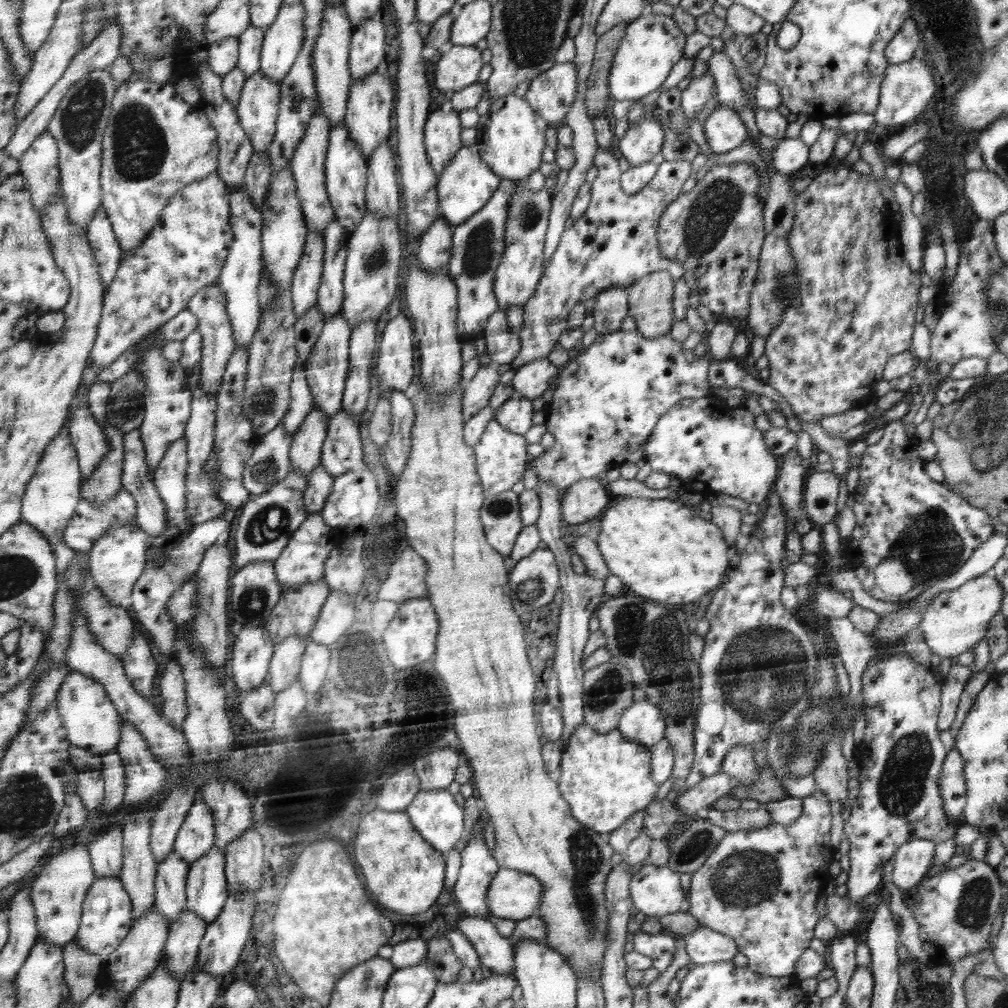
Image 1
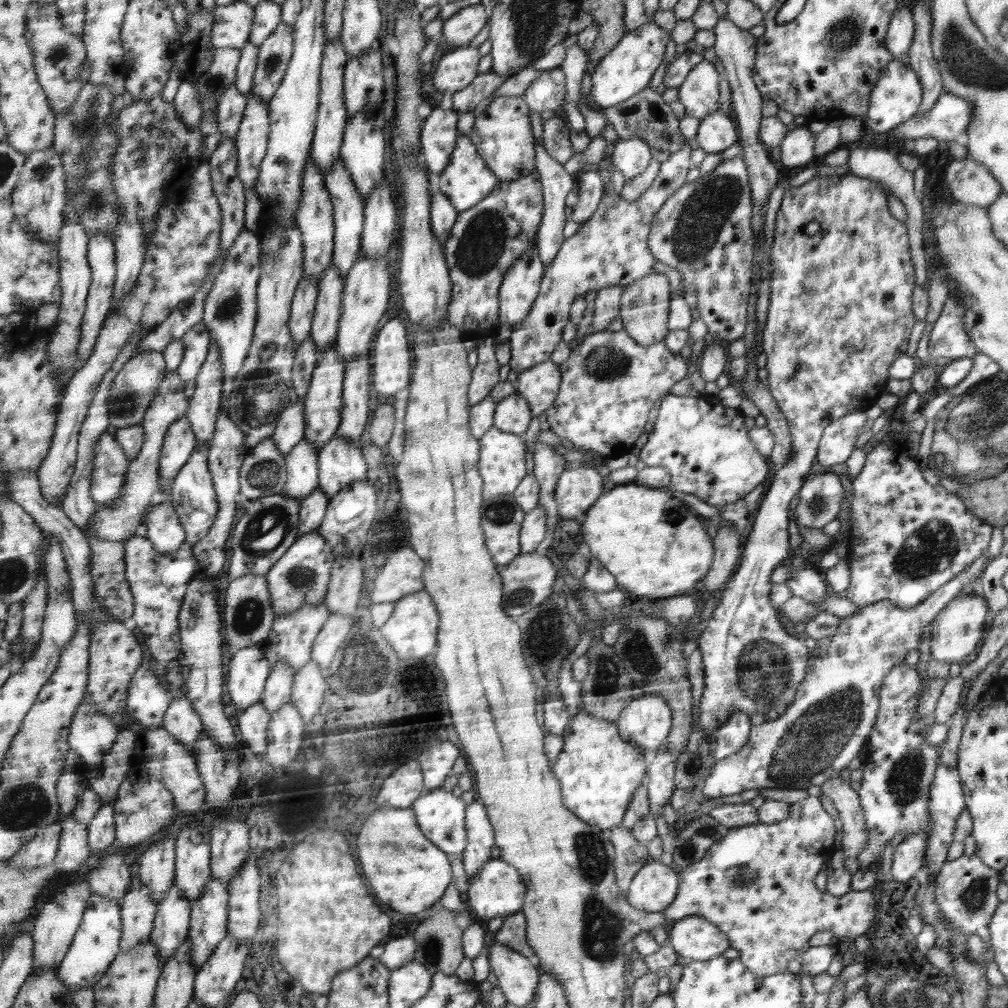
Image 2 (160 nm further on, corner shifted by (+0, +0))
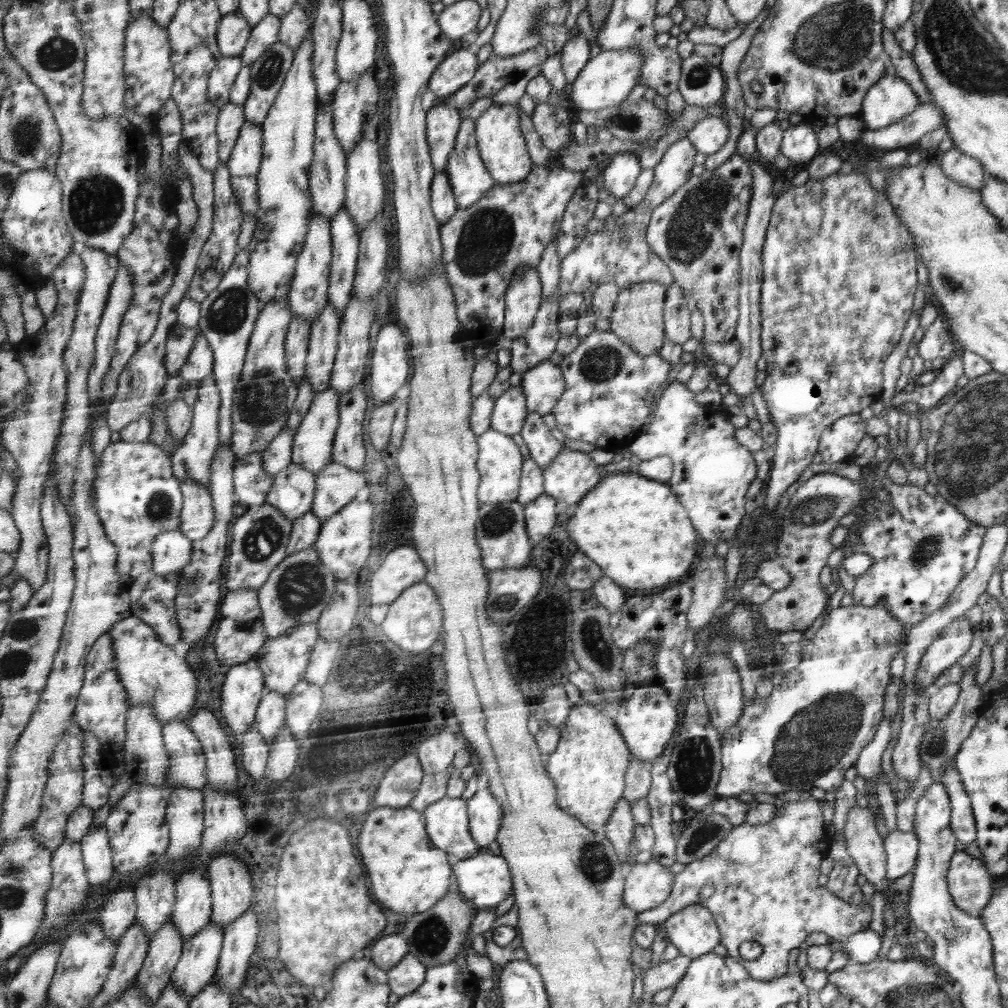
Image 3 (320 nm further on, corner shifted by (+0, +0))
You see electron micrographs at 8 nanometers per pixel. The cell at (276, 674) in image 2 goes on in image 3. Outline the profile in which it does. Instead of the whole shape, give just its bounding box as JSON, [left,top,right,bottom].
[255,690,286,745]

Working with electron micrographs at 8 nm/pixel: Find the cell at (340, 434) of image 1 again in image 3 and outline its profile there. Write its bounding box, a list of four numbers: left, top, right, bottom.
[312,461,368,524]

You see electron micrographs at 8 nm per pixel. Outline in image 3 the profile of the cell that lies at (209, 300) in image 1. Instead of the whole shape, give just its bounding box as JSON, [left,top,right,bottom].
[171,374,221,489]

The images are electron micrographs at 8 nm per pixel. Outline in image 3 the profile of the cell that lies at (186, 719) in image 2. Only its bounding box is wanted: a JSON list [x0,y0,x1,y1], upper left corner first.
[163,719,208,790]

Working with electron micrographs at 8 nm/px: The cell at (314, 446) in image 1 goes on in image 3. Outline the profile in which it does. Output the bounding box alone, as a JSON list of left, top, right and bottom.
[265,462,317,522]

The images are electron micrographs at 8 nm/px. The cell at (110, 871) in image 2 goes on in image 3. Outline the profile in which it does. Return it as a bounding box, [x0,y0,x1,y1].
[99,887,136,946]

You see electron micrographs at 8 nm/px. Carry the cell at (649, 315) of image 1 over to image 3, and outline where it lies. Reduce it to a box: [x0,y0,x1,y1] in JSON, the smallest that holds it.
[610,281,666,356]

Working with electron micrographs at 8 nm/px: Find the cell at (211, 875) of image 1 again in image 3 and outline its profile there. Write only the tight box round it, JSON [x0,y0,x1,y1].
[170,921,224,1002]

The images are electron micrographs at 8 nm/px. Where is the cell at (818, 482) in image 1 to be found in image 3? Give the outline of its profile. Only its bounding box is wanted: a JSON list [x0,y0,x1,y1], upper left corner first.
[758,473,868,632]

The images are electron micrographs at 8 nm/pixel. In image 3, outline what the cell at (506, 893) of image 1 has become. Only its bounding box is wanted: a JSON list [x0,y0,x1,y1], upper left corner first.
[454,850,515,909]

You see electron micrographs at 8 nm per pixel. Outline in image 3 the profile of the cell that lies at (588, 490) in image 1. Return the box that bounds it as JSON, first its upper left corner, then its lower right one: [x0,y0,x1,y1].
[543,447,600,504]

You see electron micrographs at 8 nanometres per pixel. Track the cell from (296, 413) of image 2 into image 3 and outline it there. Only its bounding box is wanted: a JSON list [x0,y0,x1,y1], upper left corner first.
[261,429,294,474]

